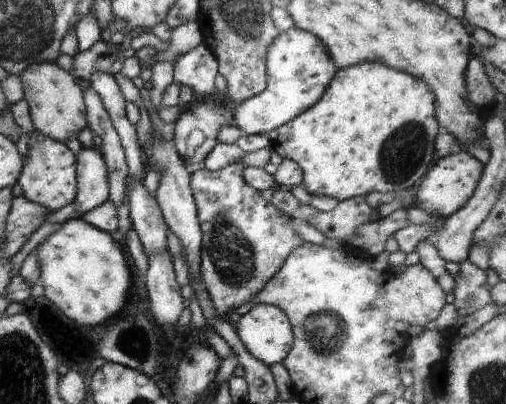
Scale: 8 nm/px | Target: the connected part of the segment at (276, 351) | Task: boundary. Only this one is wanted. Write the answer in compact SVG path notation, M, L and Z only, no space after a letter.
M255 305L238 319L235 328L245 349L265 365L281 363L291 351L291 323L275 305Z

